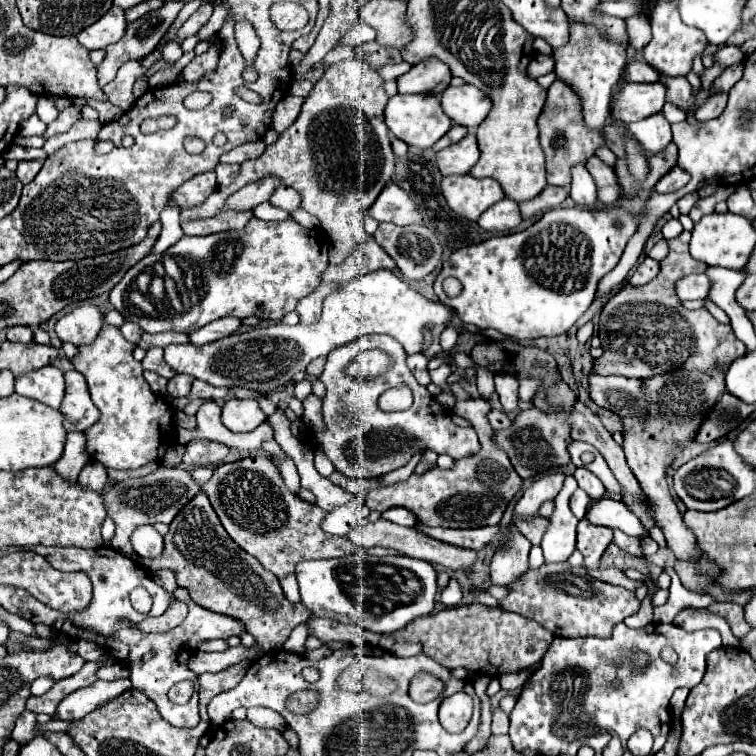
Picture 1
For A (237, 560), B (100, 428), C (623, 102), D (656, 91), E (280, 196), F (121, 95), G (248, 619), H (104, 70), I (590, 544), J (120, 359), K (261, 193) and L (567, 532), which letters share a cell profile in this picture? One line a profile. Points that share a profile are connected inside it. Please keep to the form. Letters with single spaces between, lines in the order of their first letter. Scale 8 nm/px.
A G
B J
C D
E
F
H
I
K
L

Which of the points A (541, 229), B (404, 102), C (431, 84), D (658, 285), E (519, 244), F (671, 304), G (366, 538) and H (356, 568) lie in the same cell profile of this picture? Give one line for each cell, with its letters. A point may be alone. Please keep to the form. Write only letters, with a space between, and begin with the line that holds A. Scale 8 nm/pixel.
A E
B
C
D F
G
H

